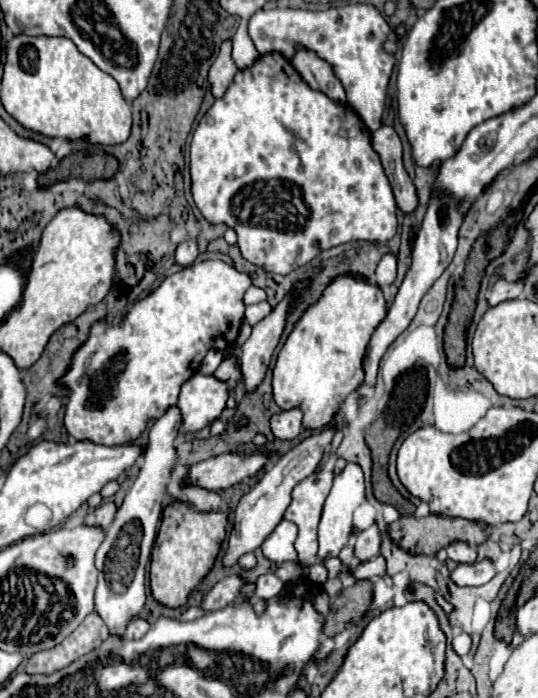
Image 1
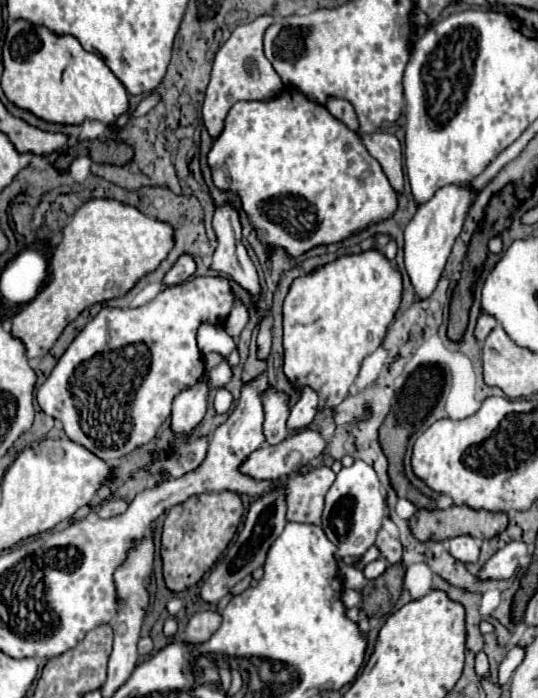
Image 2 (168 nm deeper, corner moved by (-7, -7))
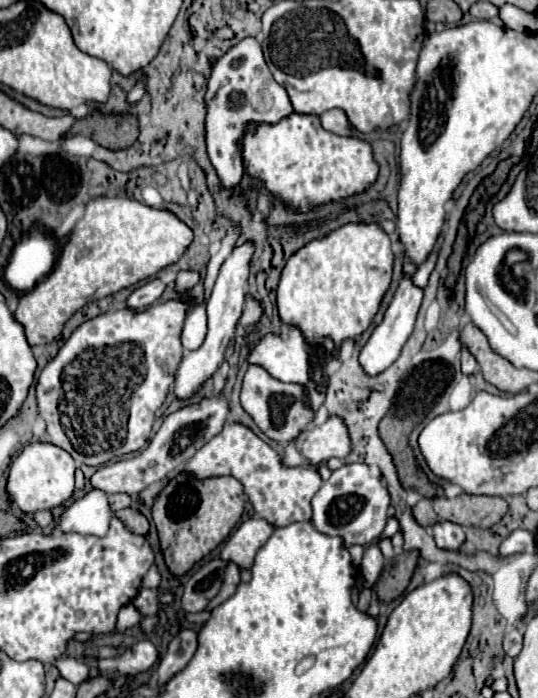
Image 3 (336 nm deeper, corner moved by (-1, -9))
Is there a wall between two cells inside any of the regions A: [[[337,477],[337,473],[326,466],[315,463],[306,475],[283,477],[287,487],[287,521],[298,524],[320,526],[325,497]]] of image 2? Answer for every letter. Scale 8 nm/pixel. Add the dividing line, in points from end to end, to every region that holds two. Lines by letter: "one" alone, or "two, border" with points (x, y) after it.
A: one

